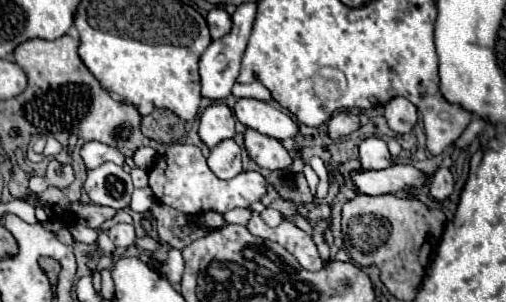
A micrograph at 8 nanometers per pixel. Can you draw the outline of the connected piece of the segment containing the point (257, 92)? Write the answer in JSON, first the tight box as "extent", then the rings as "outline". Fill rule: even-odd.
{"extent":[231,77,271,100],"outline":[[[258,77],[251,84],[239,84],[235,83],[233,85],[231,94],[237,98],[257,98],[257,100],[271,100],[271,94],[269,90],[259,82]]]}

